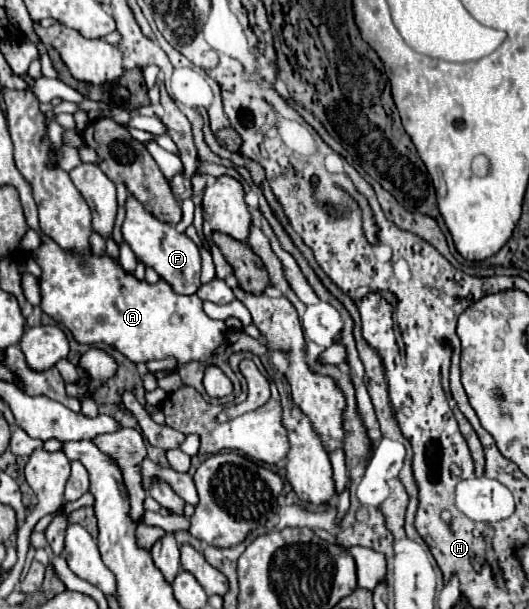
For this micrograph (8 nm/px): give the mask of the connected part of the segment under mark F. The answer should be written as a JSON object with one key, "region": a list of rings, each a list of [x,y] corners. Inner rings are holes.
{"region":[[[134,196],[126,198],[126,220],[122,224],[122,236],[130,244],[134,256],[146,266],[152,266],[160,274],[160,278],[164,278],[174,288],[174,292],[194,294],[198,290],[202,268],[198,246],[168,222],[158,222],[158,218],[154,218],[154,214],[150,214]]]}

